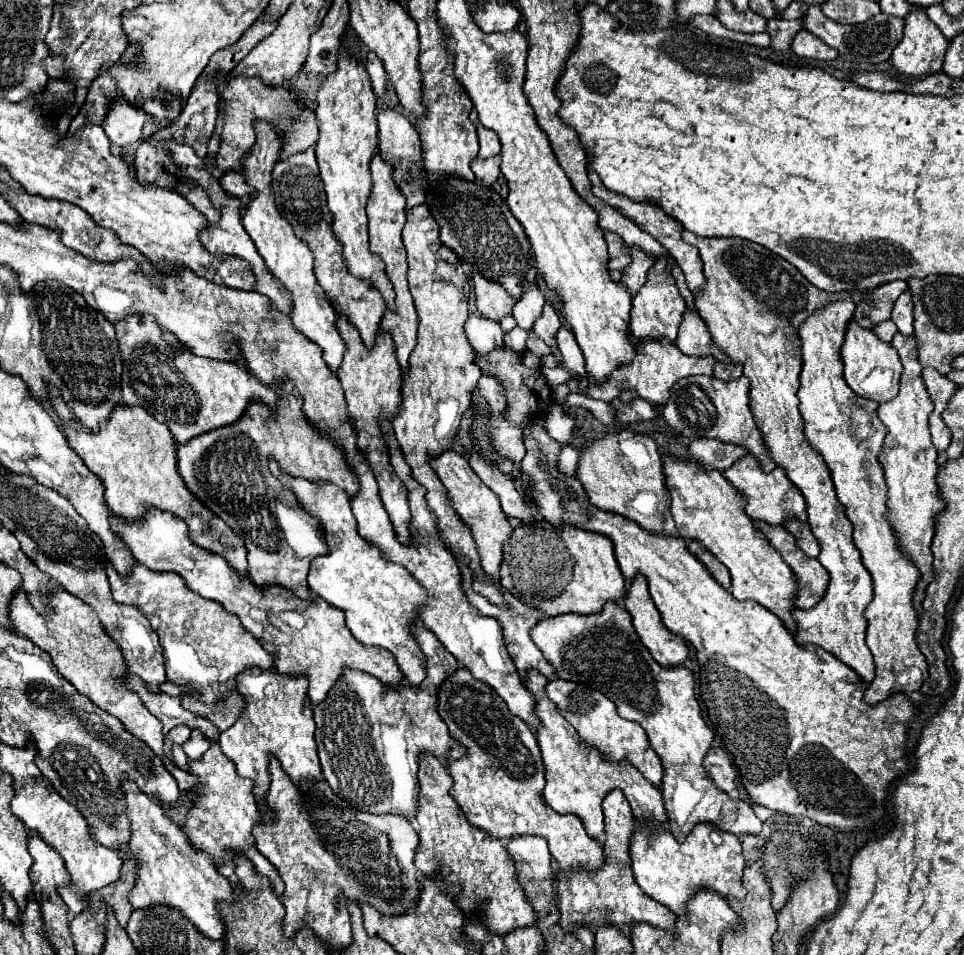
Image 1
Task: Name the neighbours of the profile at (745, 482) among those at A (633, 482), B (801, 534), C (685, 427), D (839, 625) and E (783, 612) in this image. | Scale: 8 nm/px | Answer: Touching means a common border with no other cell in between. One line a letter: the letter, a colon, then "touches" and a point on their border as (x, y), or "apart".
A: apart
B: touches (795, 518)
C: touches (760, 463)
D: touches (796, 487)
E: touches (741, 492)

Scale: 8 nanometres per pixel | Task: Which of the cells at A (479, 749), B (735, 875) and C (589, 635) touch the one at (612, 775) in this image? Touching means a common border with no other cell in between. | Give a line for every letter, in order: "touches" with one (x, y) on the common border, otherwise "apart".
A: touches (552, 807)
B: touches (650, 829)
C: touches (664, 807)

